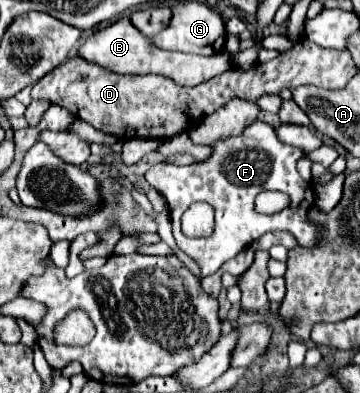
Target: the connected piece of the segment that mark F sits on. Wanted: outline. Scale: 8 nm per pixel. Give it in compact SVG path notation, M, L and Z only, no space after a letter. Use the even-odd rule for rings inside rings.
M255 120L243 134L221 138L211 144L211 156L189 164L177 166L169 162L159 162L145 172L145 180L165 198L169 206L169 216L173 224L173 236L177 248L191 256L199 268L201 276L211 276L219 270L223 262L237 256L241 250L251 246L253 240L261 238L271 230L291 232L301 246L317 244L317 228L307 220L307 210L313 204L311 184L303 182L297 172L297 162L303 158L303 150L295 146L281 144L275 136L273 126ZM263 190L285 192L291 202L279 214L263 216L253 208L253 200ZM193 202L207 202L215 210L215 232L209 238L187 238L181 232L181 214Z

